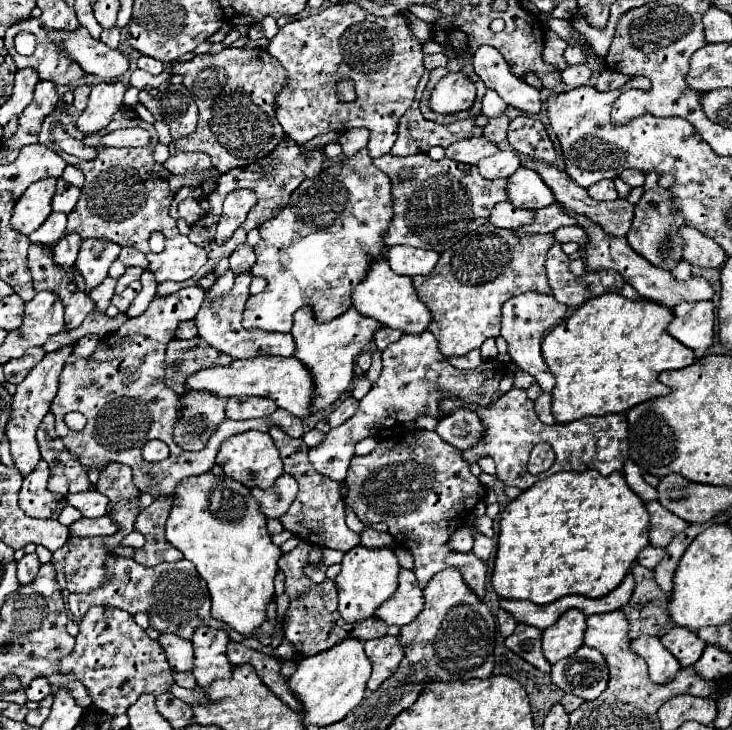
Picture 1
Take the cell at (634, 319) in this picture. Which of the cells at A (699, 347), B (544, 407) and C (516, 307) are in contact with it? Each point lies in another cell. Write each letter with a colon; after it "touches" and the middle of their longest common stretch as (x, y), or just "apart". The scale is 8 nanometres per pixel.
A: touches (676, 338)
B: touches (551, 407)
C: touches (544, 358)

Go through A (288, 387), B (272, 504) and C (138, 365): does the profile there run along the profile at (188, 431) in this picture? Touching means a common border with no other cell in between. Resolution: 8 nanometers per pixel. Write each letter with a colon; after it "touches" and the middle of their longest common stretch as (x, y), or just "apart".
A: touches (206, 391)
B: apart
C: touches (178, 421)

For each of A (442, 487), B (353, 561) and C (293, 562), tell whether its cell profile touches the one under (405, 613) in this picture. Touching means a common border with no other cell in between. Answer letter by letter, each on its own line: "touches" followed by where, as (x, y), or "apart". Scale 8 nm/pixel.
A: touches (416, 579)
B: touches (392, 594)
C: touches (381, 619)

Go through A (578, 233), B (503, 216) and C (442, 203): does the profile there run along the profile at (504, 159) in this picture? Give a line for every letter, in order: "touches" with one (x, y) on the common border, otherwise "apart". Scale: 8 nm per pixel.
A: apart
B: apart
C: touches (485, 177)

